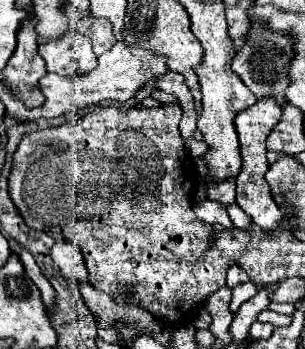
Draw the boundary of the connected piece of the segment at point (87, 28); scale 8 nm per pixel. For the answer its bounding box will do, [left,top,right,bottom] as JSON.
[78,16,116,56]

